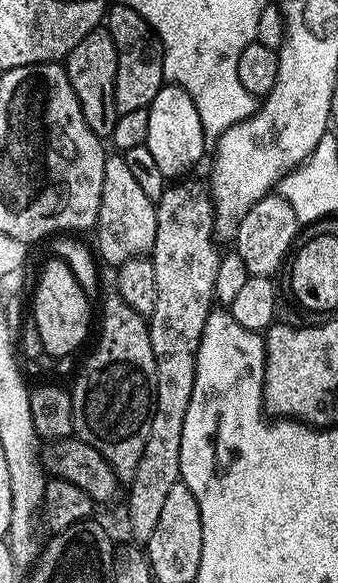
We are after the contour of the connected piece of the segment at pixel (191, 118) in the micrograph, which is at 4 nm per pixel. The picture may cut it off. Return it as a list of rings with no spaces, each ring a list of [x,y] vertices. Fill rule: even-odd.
[[[163,84],[160,92],[156,92],[148,107],[148,136],[146,147],[152,152],[160,172],[167,180],[178,180],[186,174],[202,158],[206,150],[208,135],[200,124],[200,112],[196,112],[196,104],[188,92],[173,84]]]

